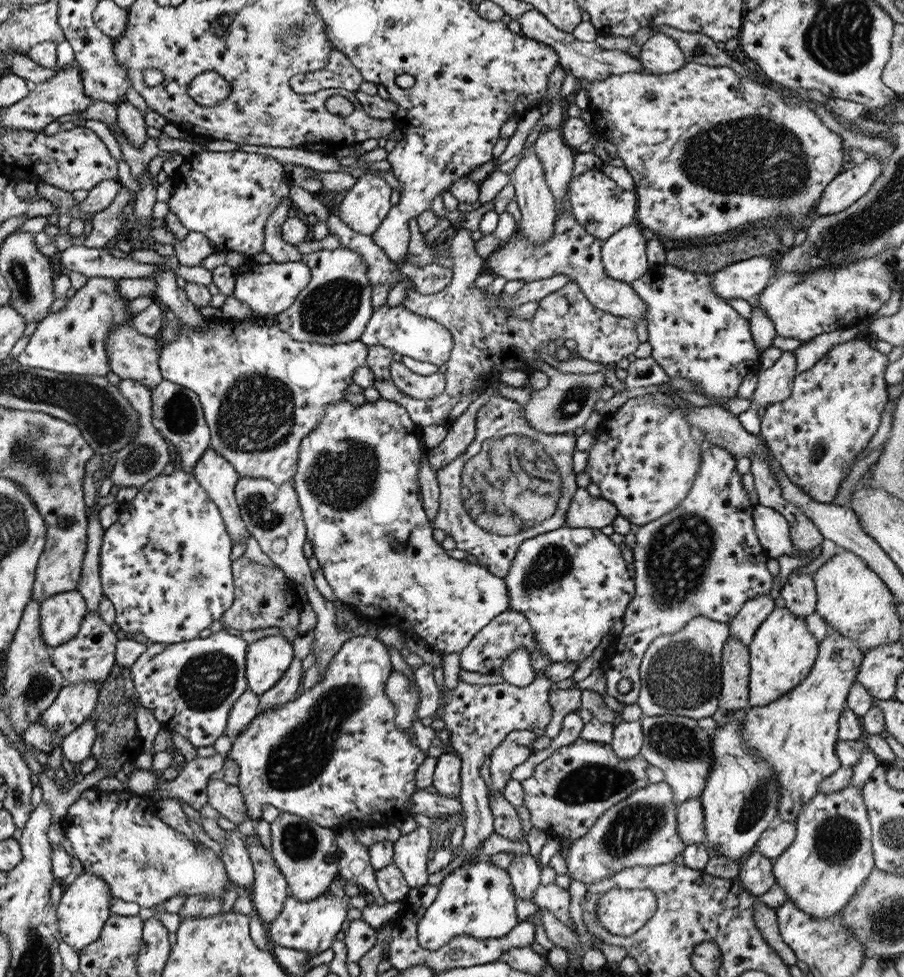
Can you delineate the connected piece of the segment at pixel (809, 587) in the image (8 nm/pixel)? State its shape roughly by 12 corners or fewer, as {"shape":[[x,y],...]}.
{"shape":[[794,570],[780,592],[796,618],[814,613],[813,574]]}

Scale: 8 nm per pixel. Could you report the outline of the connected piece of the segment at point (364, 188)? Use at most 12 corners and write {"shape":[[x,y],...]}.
{"shape":[[366,173],[339,198],[337,216],[372,236],[388,216],[392,188]]}

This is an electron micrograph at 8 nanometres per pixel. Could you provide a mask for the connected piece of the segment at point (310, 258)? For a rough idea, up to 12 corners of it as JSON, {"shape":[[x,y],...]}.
{"shape":[[290,200],[263,251],[306,263],[309,285],[274,325],[298,342],[357,341],[374,312],[368,263],[346,247],[284,242]]}

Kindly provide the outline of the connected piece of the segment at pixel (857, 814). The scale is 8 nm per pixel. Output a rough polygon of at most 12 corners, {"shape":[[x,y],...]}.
{"shape":[[863,788],[816,793],[773,863],[801,911],[841,912],[875,868]]}

